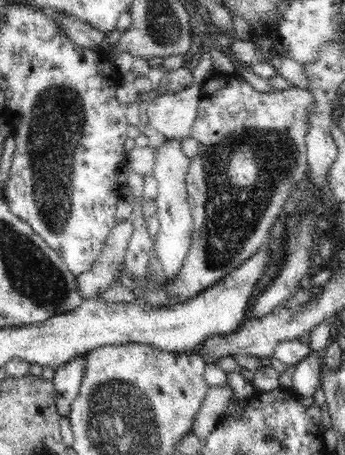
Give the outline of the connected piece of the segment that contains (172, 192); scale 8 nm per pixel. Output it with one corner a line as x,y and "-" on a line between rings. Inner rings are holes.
164,139
155,151
153,176
157,181
156,218
159,228
153,241
153,254
161,263
162,269
168,273
168,279
176,279
184,258
191,246
193,235
193,217
187,192
186,176
191,159
184,154
180,143
176,140

